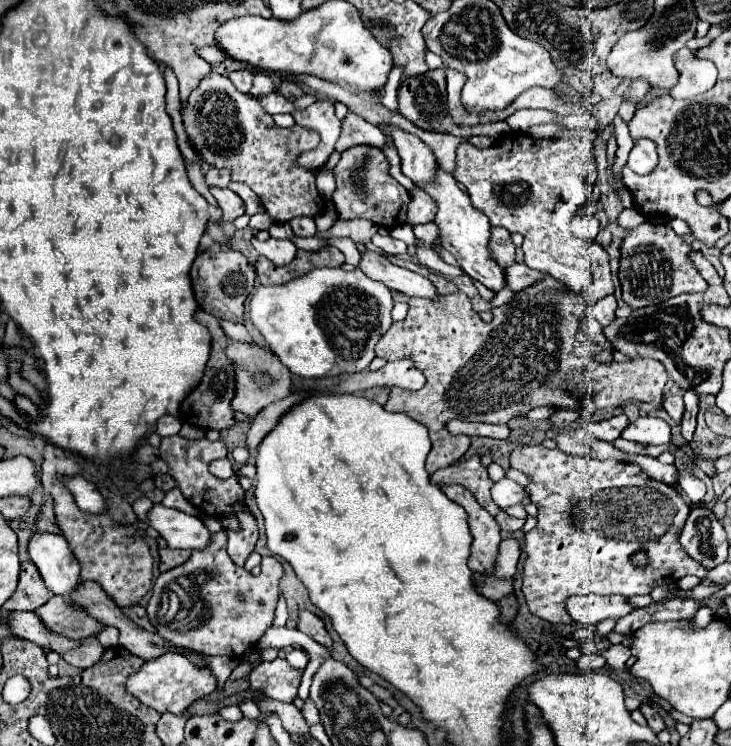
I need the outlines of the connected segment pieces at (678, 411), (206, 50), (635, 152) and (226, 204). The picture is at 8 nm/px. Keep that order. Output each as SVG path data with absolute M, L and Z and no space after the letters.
M680 394L668 396L662 406L664 406L664 410L672 416L674 422L680 422L680 416L684 414L684 402L682 402L682 396L680 396Z
M200 46L200 48L194 48L198 56L202 56L206 62L220 62L224 60L226 56L222 52L218 52L216 46Z
M646 138L638 140L628 156L626 166L630 166L638 174L652 172L652 168L656 166L656 144L652 144L652 140Z
M210 188L212 196L218 200L218 206L222 208L222 222L234 222L238 216L244 214L244 202L238 194L234 194L228 188Z

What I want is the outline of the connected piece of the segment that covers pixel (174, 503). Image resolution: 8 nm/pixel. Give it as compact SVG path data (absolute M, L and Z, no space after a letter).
M178 487L166 492L166 498L163 499L162 504L169 508L176 508L187 514L199 515L198 508L194 508L183 496Z

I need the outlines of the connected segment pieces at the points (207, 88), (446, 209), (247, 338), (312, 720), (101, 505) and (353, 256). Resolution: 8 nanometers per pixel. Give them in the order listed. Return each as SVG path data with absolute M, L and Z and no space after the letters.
M208 72L198 88L188 96L188 100L180 106L182 112L182 124L188 134L190 144L194 150L202 156L202 160L214 168L228 168L232 172L232 180L248 184L258 198L262 200L266 212L274 222L288 222L296 216L310 216L314 218L322 208L324 208L324 198L316 190L316 174L306 168L296 168L294 158L304 152L312 150L320 144L318 132L304 128L304 126L292 126L292 128L282 128L278 126L264 108L260 108L260 100L238 92L232 82L226 76L220 76L216 72Z
M444 170L436 172L436 184L424 188L438 204L436 224L440 234L444 236L444 246L452 252L460 264L460 268L474 280L482 282L492 292L500 292L506 286L506 270L492 258L492 250L488 248L490 242L490 220L484 212L472 206L472 200L466 192L458 188L458 182L446 174Z
M220 320L220 326L224 326L226 334L228 334L232 340L236 340L236 342L246 342L246 344L250 344L250 346L256 346L254 338L250 336L250 332L248 332L242 324L232 324L232 322L222 322L222 320Z
M306 700L306 702L304 702L304 710L302 710L302 714L304 714L304 718L306 718L308 726L320 724L320 716L318 716L318 712L316 712L316 706L314 706L310 700Z
M74 476L74 478L64 478L64 484L74 494L76 504L80 506L80 510L92 512L92 514L104 512L106 500L102 498L102 494L96 490L96 486L92 482L84 480L82 476Z
M336 238L336 240L328 240L328 242L330 242L330 246L336 246L338 250L344 252L348 264L358 266L358 262L360 262L360 252L358 252L356 244L354 244L350 238Z

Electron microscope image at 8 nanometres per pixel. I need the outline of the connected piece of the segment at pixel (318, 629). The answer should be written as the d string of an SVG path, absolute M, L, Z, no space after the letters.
M300 612L300 620L298 620L298 630L302 630L304 634L308 634L310 638L314 638L320 646L326 646L328 650L332 648L332 638L328 636L326 628L324 628L324 622L314 616L312 612Z

